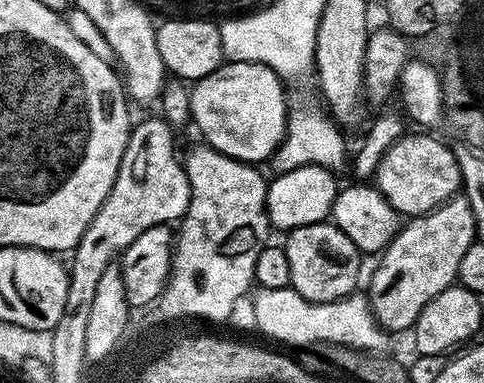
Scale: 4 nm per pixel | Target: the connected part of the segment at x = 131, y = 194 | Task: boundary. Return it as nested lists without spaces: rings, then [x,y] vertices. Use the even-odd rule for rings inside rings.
[[[163,118],[148,119],[136,124],[129,130],[127,147],[123,151],[122,161],[119,163],[119,171],[116,174],[114,185],[107,195],[107,201],[99,207],[86,233],[79,239],[78,245],[72,251],[72,263],[70,262],[66,309],[62,319],[50,333],[50,345],[48,355],[64,355],[66,359],[83,359],[85,357],[86,328],[90,319],[90,308],[94,303],[95,290],[98,287],[99,278],[105,273],[105,269],[124,250],[133,243],[135,237],[140,237],[146,229],[171,224],[183,218],[189,201],[192,199],[192,190],[189,185],[188,174],[185,173],[181,160],[174,155],[174,131]]]

